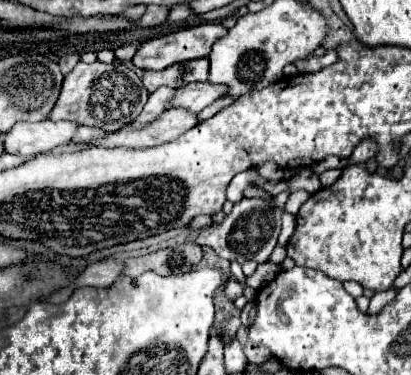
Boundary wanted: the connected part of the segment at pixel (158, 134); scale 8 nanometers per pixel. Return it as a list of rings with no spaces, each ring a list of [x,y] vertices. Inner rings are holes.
[[[173,107],[173,109],[167,109],[157,121],[153,121],[151,125],[147,125],[143,129],[123,127],[105,139],[93,141],[93,145],[101,145],[101,147],[151,147],[151,145],[159,145],[159,143],[167,143],[171,139],[177,139],[179,135],[183,135],[185,131],[195,127],[197,123],[199,123],[197,113]]]

